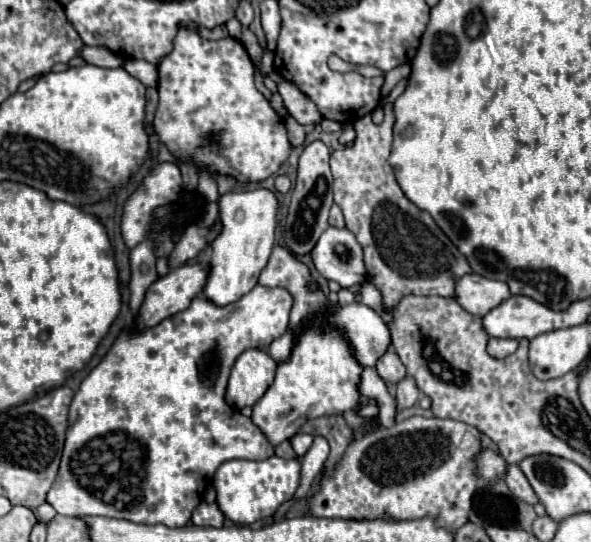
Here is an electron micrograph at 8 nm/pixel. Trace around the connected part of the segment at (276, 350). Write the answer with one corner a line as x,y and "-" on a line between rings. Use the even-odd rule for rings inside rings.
288,330
284,336
280,336
278,340
274,340
268,348
268,354
276,360
276,362
286,362
290,358
290,352
294,348
294,340
296,340
296,332

